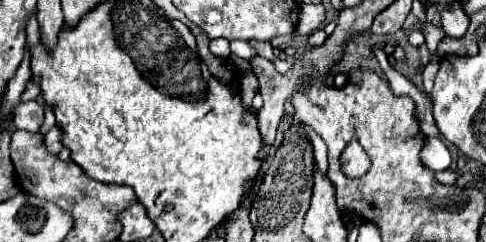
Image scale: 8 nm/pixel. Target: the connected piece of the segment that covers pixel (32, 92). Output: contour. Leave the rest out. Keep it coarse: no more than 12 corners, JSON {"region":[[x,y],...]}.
{"region":[[29,78],[21,102],[37,100],[41,96],[35,78]]}

